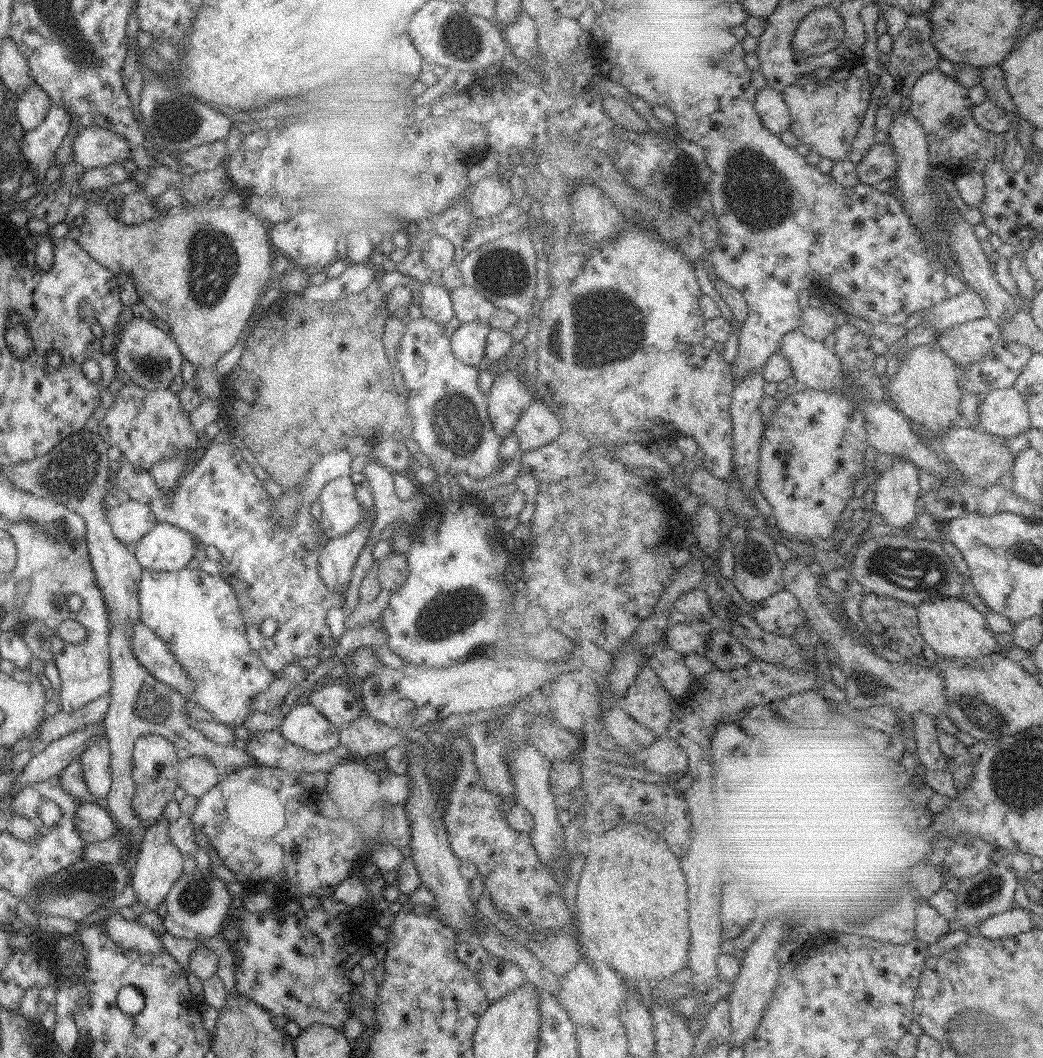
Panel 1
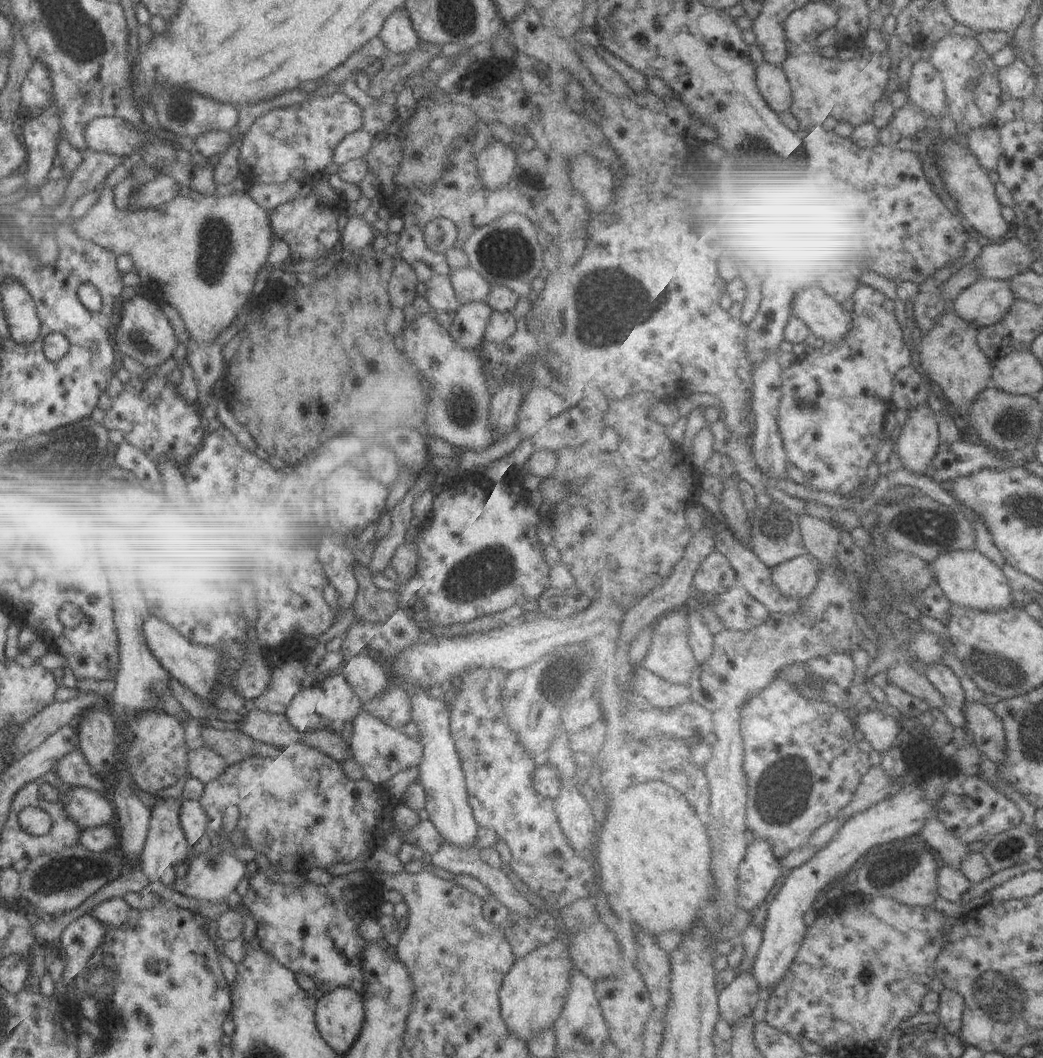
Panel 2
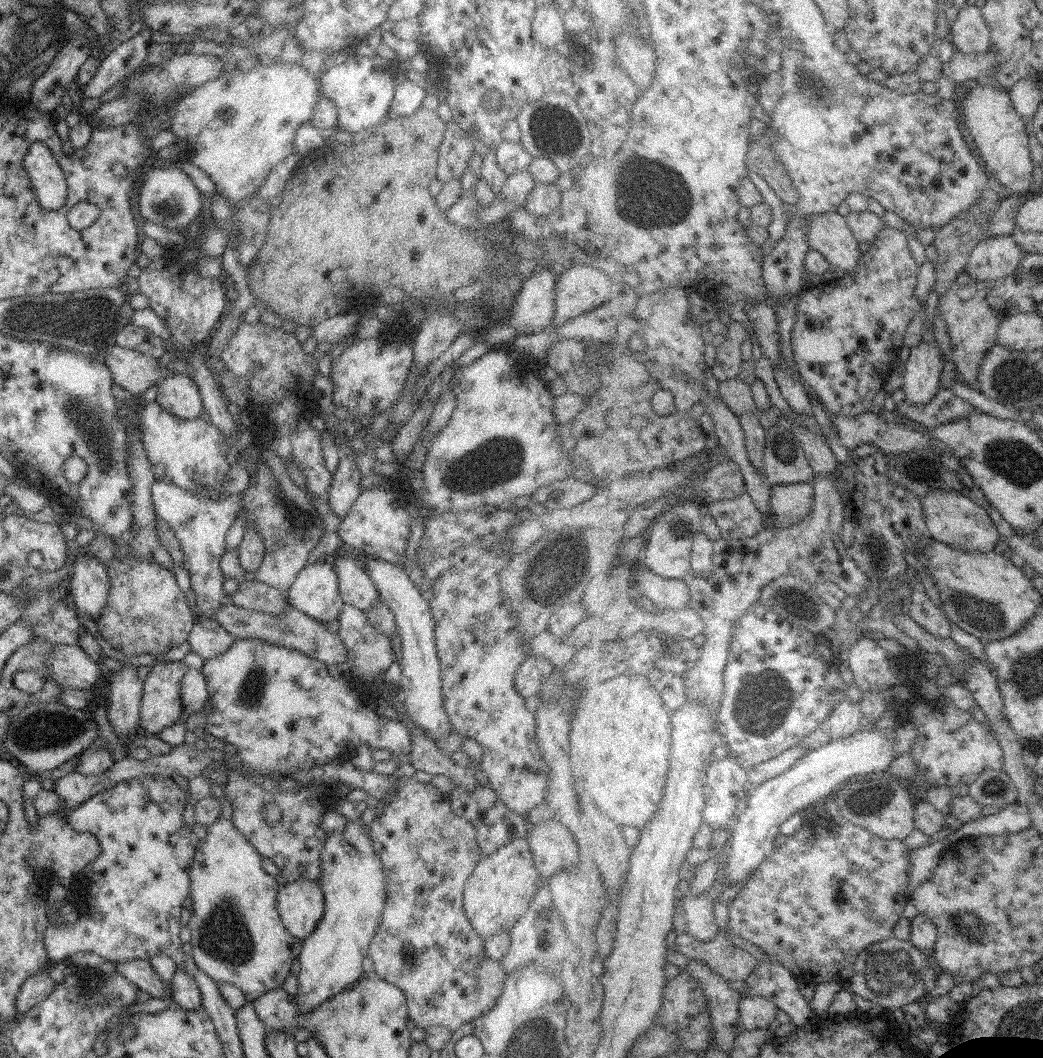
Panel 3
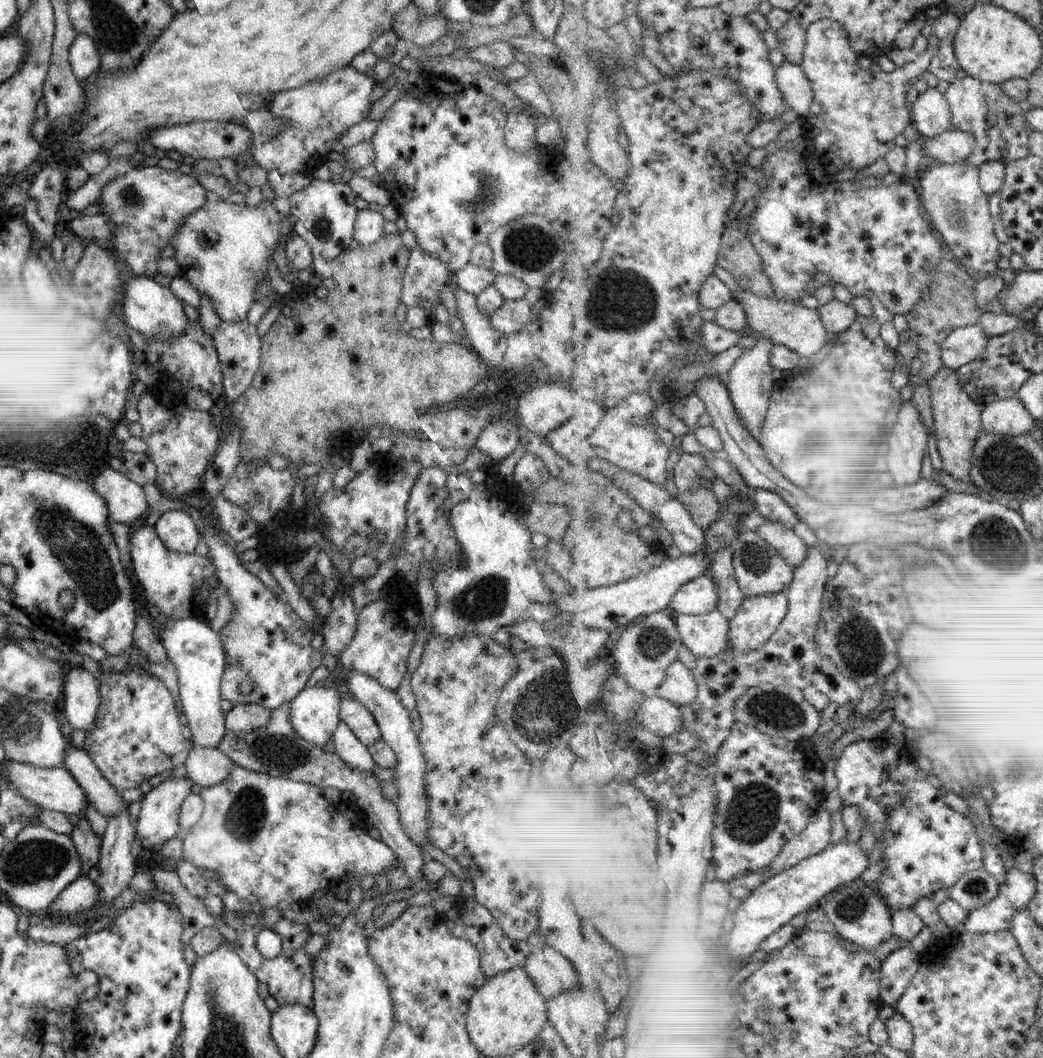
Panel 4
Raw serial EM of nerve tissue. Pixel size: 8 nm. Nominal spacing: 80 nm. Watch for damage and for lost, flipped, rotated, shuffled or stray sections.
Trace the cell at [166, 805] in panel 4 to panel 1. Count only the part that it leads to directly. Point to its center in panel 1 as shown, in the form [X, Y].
[156, 866]

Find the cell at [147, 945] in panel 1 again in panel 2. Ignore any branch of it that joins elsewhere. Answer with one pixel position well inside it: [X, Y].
[116, 913]

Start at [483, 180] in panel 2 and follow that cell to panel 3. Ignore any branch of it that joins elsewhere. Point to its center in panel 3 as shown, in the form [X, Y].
[548, 28]

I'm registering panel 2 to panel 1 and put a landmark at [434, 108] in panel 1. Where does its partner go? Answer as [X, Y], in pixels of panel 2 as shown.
[436, 89]

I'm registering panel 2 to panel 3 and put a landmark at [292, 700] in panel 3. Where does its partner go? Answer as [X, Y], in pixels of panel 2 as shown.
[311, 805]

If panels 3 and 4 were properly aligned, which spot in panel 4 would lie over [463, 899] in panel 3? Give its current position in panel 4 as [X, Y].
[463, 1025]

